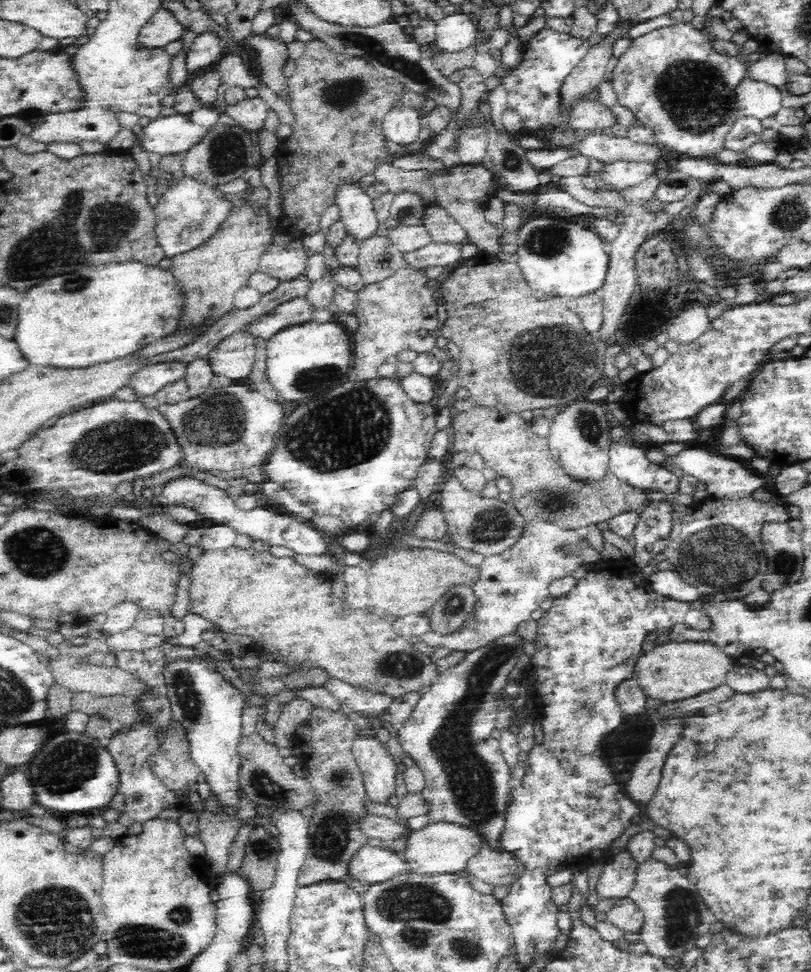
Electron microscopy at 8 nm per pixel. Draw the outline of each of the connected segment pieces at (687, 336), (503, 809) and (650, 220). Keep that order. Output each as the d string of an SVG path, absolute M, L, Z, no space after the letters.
M699 303L682 308L669 325L668 338L675 343L692 342L700 334L704 334L710 322L706 308Z
M514 633L464 653L464 657L458 663L451 665L438 676L435 684L421 693L410 716L397 727L395 736L402 750L423 772L426 784L421 795L428 805L429 822L451 822L472 829L472 832L476 832L480 840L484 841L484 845L495 849L500 848L499 842L505 827L509 798L514 784L517 783L517 775L511 772L500 743L492 737L492 732L495 729L500 702L497 694L508 682L507 679L517 659L524 653L522 641L523 638Z
M652 174L638 186L632 186L632 188L626 188L624 192L618 192L617 194L625 201L624 206L624 221L619 225L619 234L616 239L607 243L607 249L609 254L609 264L604 278L604 284L601 286L601 293L603 297L603 325L599 330L599 339L605 341L606 339L614 339L617 337L617 332L621 329L620 318L624 314L624 308L628 298L632 296L632 292L639 288L637 266L635 261L636 251L639 246L650 236L659 232L666 226L666 224L679 223L677 216L670 213L660 213L654 215L644 207L642 204L652 200L655 197L659 180Z

